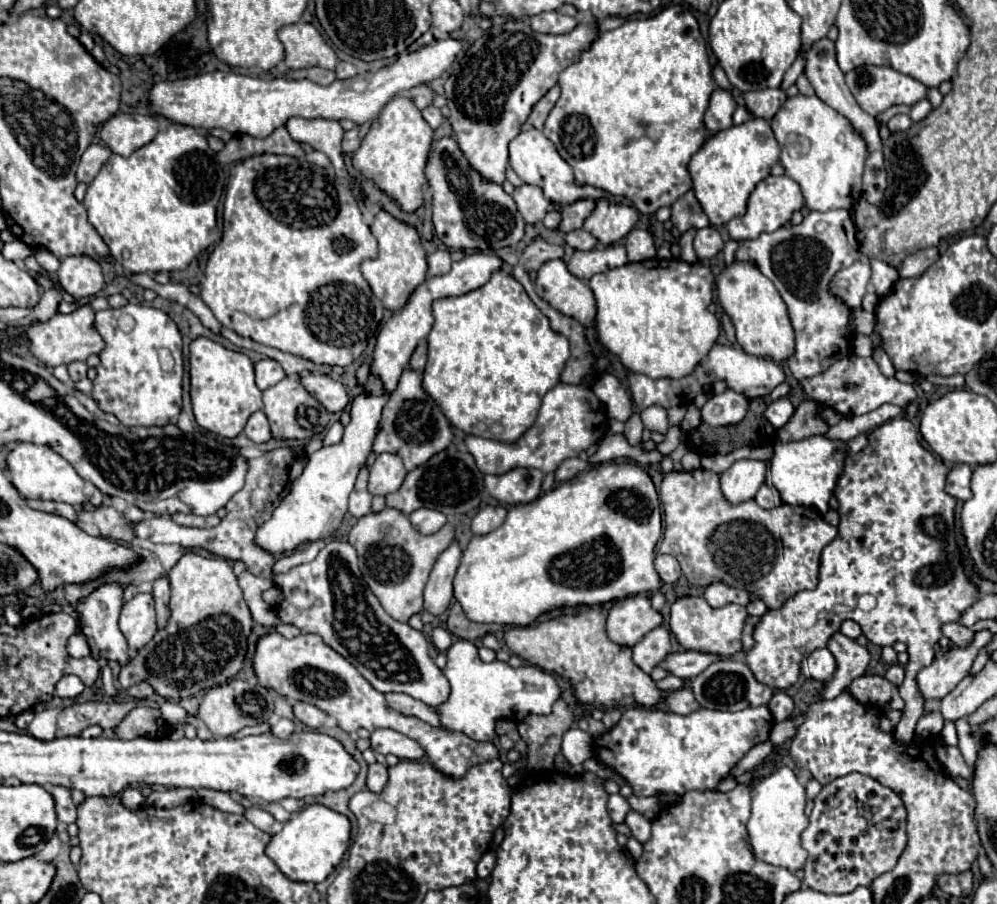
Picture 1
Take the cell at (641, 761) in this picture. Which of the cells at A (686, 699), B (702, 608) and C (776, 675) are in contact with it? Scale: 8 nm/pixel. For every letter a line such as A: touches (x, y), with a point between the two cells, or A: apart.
A: touches (678, 713)
B: apart
C: apart

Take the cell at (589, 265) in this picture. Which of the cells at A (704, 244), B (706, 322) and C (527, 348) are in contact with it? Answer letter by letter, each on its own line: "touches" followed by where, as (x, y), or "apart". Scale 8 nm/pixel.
A: apart
B: touches (606, 271)
C: apart

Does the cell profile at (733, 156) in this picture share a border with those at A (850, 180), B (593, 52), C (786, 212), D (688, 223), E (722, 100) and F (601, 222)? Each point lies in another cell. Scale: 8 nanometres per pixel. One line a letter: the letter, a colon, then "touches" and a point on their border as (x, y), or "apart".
A: touches (776, 141)
B: touches (690, 159)
C: touches (746, 202)
D: touches (701, 207)
E: touches (720, 130)
F: apart

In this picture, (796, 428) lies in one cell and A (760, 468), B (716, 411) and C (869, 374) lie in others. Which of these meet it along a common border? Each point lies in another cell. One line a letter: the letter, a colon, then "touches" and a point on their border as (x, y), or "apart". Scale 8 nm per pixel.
A: apart
B: apart
C: touches (812, 400)

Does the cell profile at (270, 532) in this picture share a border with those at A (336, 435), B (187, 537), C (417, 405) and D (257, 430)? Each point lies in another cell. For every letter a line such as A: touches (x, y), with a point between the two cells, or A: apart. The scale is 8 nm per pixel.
A: touches (339, 442)
B: touches (272, 515)
C: touches (380, 415)
D: apart

